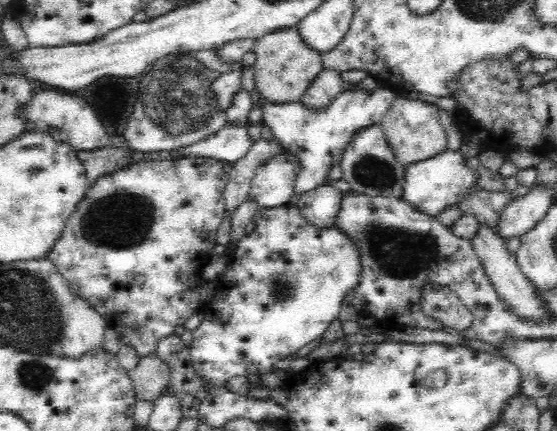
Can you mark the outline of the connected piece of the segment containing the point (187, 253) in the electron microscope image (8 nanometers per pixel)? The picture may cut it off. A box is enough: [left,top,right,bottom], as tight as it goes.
[47,157,232,357]

